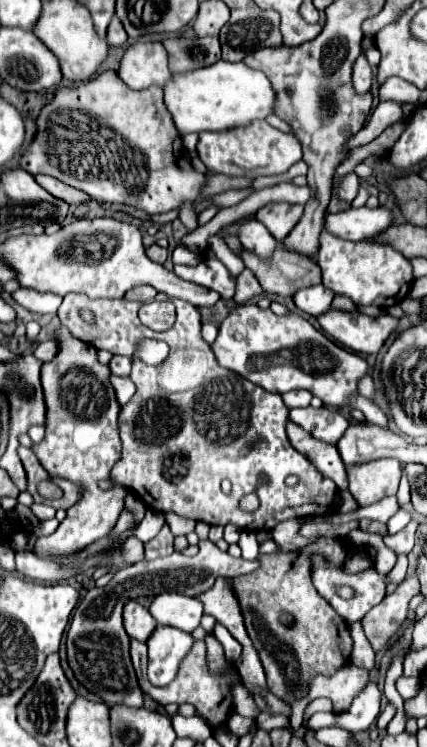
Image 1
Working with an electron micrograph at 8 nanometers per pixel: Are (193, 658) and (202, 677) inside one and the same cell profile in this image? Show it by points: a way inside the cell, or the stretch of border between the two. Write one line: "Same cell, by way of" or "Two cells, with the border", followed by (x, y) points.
Same cell, by way of (195, 668)

